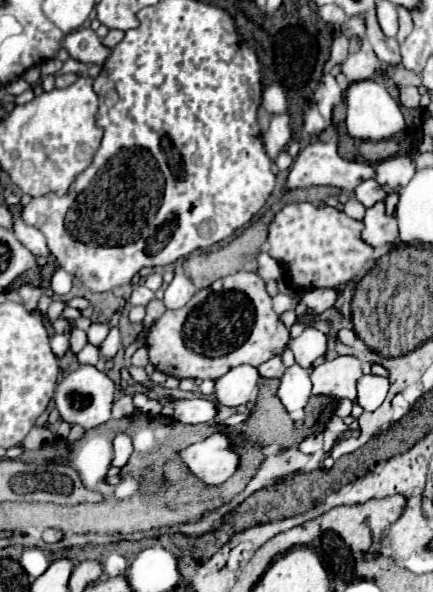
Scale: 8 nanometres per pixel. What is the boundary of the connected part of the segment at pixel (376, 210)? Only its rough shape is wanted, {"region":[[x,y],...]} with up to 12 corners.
{"region":[[378,202],[366,210],[362,240],[386,246],[398,238],[394,216]]}

